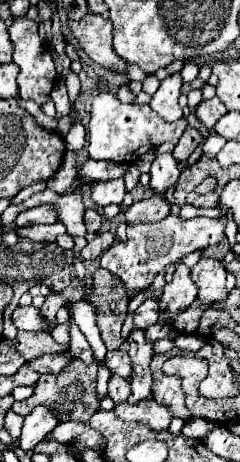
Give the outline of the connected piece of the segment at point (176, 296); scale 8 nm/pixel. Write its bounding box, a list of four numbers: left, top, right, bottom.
[160,265,198,325]

